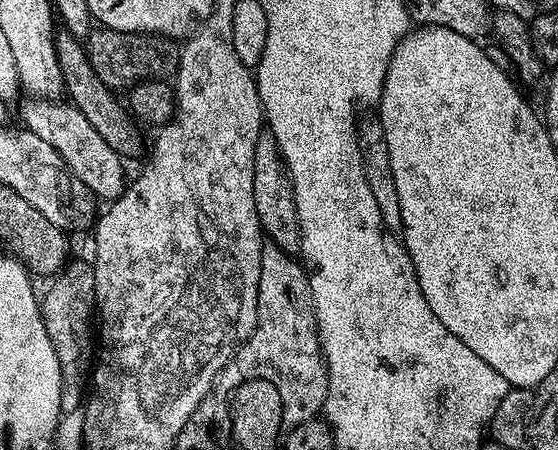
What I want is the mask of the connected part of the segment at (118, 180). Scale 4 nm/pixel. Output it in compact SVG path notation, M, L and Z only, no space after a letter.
M32 96L27 100L29 102L20 110L21 116L24 117L23 125L30 132L34 132L34 136L42 136L46 144L54 144L58 156L62 156L68 170L74 172L74 176L78 176L78 180L82 180L82 184L86 184L86 188L97 199L119 198L126 189L125 163L120 155L114 152L114 148L110 148L110 144L106 144L106 140L102 140L102 136L98 136L94 128L90 128L90 120L82 116L79 108L67 101L64 103L51 98Z

